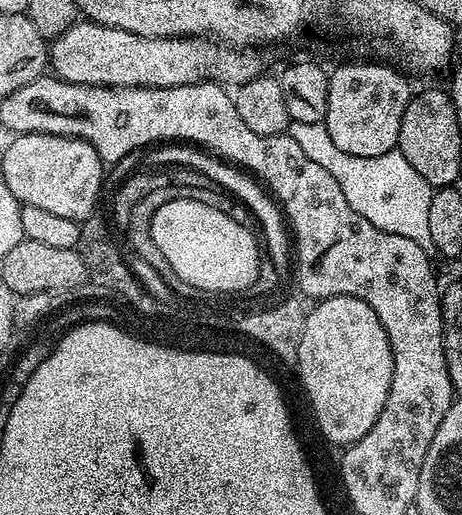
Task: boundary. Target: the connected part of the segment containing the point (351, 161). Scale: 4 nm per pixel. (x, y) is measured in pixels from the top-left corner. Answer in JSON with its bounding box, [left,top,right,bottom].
[289,121,432,246]

